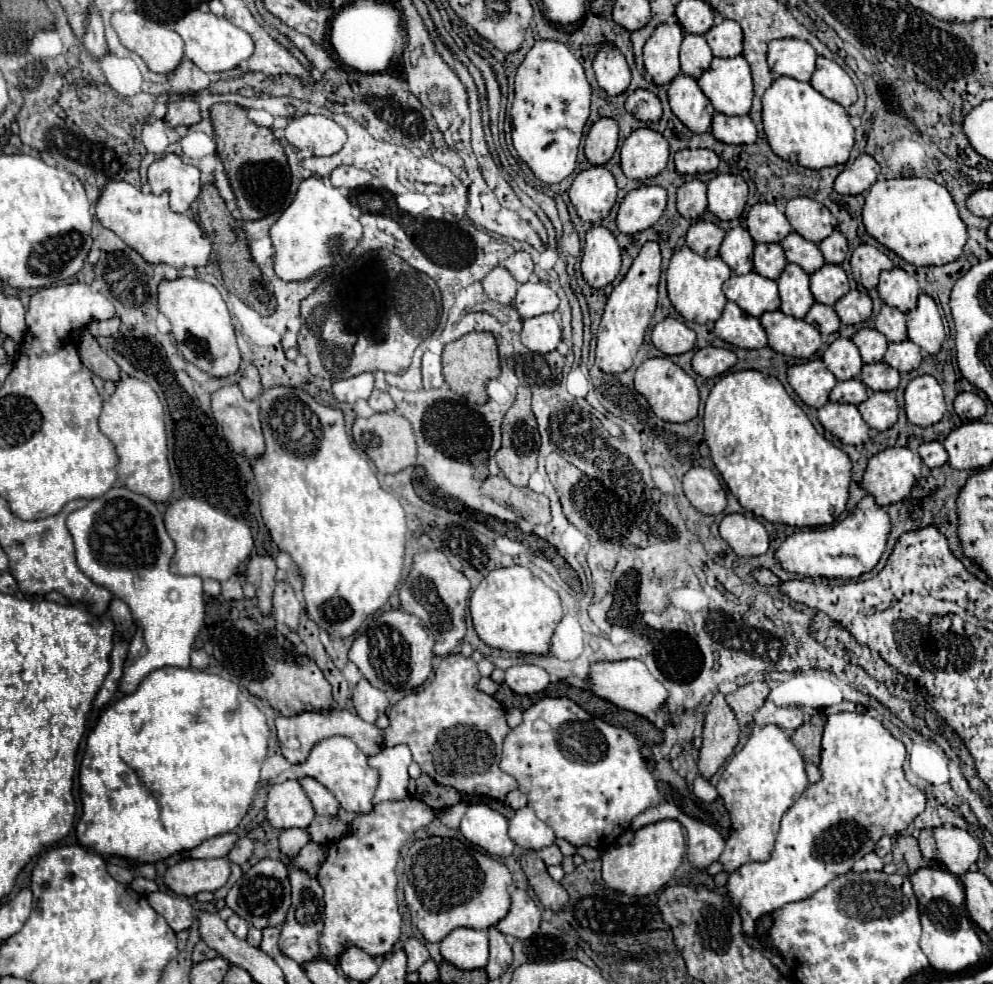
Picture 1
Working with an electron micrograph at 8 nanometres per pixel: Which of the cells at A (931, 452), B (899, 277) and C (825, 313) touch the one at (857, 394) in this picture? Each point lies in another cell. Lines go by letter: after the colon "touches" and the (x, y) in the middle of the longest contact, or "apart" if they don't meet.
A: apart
B: apart
C: apart

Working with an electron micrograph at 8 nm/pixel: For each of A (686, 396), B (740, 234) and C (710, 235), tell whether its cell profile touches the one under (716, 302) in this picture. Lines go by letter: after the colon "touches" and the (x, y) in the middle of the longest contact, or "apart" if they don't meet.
A: apart
B: touches (726, 263)
C: touches (699, 254)

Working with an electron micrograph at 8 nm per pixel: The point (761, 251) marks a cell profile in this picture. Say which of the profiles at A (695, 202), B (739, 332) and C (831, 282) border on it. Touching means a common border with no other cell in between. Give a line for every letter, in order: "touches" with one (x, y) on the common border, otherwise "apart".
A: apart
B: apart
C: apart

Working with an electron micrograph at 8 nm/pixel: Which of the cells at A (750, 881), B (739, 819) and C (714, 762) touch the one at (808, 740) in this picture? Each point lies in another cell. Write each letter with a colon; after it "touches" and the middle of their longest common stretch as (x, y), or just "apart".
A: touches (821, 740)
B: touches (797, 748)
C: apart

